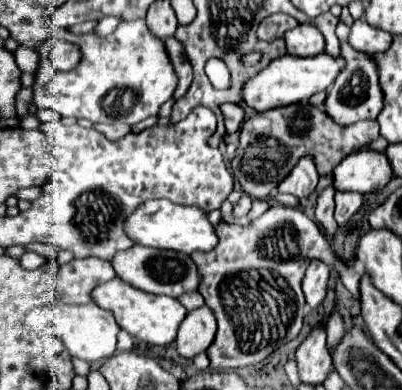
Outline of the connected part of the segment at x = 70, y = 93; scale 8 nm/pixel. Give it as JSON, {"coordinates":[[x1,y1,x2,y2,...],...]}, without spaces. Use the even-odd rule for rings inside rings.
{"coordinates":[[145,18,121,22,109,36,59,30,59,38,77,44,83,58,71,72,59,72,51,66,39,64,33,82,33,104,37,108,55,110,61,116,87,118,93,124,137,124,149,116,157,116,159,106,169,100,177,88,175,68,165,50,165,42,151,34]]}

